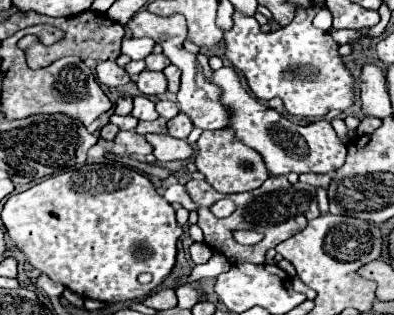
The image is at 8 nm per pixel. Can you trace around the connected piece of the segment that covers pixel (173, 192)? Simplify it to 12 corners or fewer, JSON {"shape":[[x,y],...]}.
{"shape":[[183,183],[171,185],[165,195],[169,203],[181,203],[185,209],[197,209]]}

